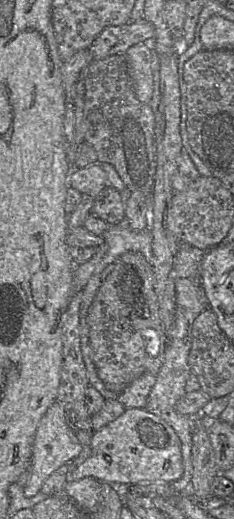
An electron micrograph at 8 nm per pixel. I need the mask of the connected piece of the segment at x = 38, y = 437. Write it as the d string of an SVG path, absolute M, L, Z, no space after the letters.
M56 401L41 418L35 433L29 479L24 486L25 497L30 498L40 492L45 480L58 468L72 462L80 454L82 448L63 407Z

